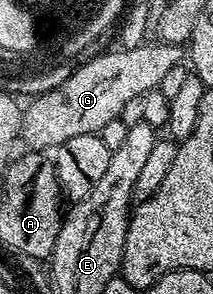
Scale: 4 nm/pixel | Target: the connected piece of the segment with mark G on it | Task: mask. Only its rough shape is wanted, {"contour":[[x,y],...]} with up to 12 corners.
{"contour":[[142,44],[82,61],[36,95],[20,141],[49,152],[100,134],[182,61]]}

